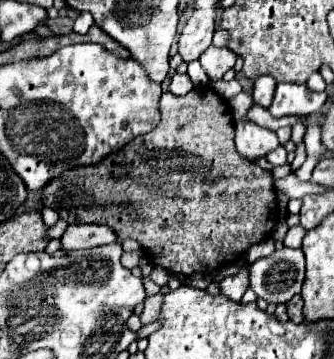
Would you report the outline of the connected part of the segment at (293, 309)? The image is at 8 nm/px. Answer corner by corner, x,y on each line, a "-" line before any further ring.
294,295
294,299
290,299
286,303
286,309
288,309
288,317
292,323
302,323
304,317
302,317
302,297
300,295

